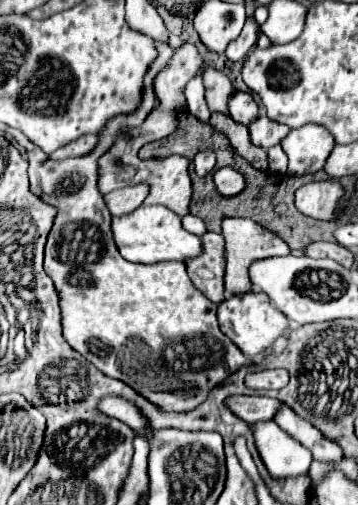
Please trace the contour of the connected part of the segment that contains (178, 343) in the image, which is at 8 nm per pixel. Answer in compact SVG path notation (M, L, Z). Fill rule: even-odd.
M155 39L155 49L157 61L153 61L145 73L139 107L133 113L113 117L105 129L97 133L99 141L95 135L81 135L51 153L51 159L23 137L21 131L17 131L17 143L27 151L31 193L57 207L45 243L45 273L53 279L59 293L65 341L99 371L131 385L165 411L191 411L225 375L251 361L225 339L217 327L217 305L195 289L187 277L185 263L163 261L141 265L125 261L119 255L109 231L111 213L105 207L103 195L97 191L97 159L101 153L113 145L121 127L141 125L145 115L153 109L153 79L173 55L173 49L159 39Z

